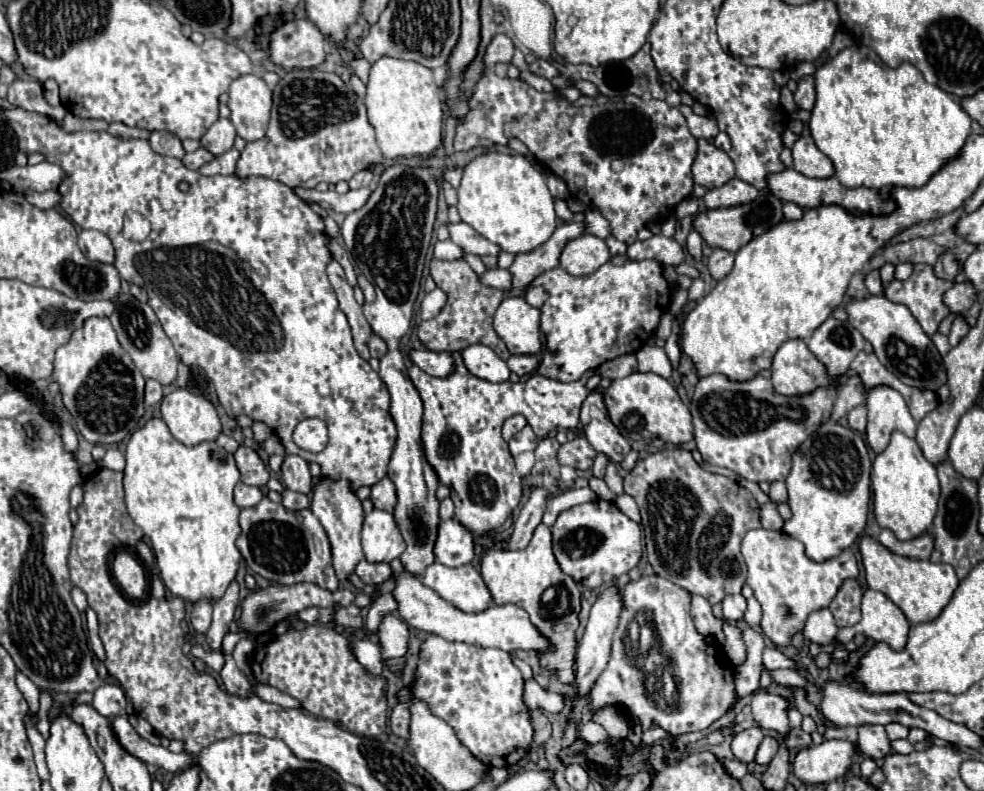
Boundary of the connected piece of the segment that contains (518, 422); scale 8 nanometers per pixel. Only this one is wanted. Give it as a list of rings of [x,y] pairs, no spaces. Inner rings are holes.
[[[512,415],[502,425],[502,437],[508,441],[512,435],[516,435],[526,425],[526,419],[522,415]]]

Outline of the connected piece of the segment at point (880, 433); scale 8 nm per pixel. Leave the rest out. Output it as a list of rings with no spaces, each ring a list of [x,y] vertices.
[[[878,385],[868,391],[868,427],[866,427],[866,437],[874,453],[880,453],[884,445],[888,445],[888,437],[892,431],[902,431],[908,437],[914,437],[916,433],[916,421],[912,419],[906,401],[902,395],[888,387],[888,385]]]

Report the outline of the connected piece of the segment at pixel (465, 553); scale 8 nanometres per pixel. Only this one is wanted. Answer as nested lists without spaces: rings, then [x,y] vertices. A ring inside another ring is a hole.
[[[456,519],[442,521],[438,525],[434,555],[436,561],[446,567],[460,567],[470,563],[474,557],[472,533],[466,531]]]

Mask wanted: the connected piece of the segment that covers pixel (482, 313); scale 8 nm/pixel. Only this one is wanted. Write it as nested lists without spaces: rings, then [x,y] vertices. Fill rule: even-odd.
[[[432,259],[430,261],[430,275],[432,275],[436,287],[440,287],[448,295],[448,301],[434,319],[420,323],[420,327],[418,327],[420,341],[430,351],[450,351],[450,353],[462,351],[474,343],[482,343],[482,345],[488,345],[490,349],[494,349],[494,353],[506,361],[510,357],[510,353],[508,353],[504,341],[496,335],[496,331],[492,327],[494,311],[502,303],[504,293],[500,293],[500,289],[484,285],[480,281],[480,275],[476,275],[464,259],[460,259],[460,261]]]

